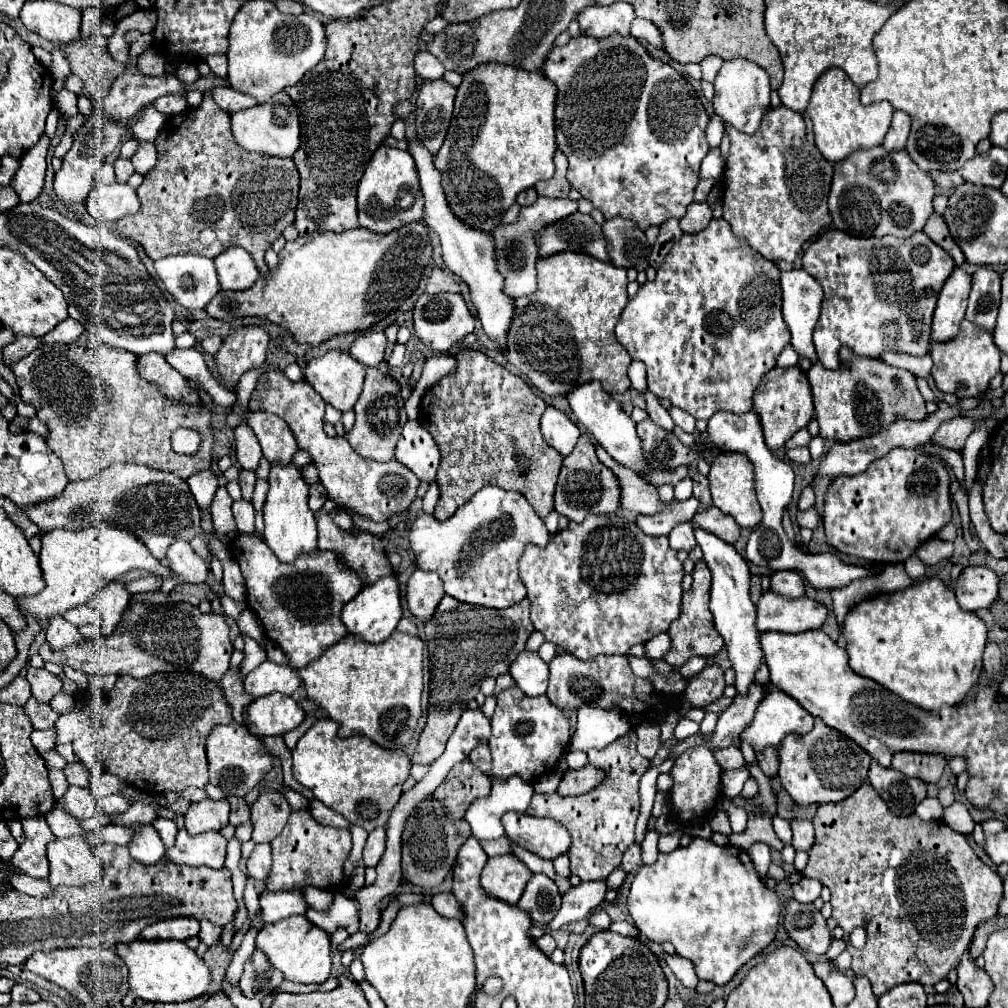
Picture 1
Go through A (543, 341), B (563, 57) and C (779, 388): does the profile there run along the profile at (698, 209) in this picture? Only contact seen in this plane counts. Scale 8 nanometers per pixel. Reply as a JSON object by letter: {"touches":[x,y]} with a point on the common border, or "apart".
{"A":"apart","B":{"touches":[686,210]},"C":"apart"}

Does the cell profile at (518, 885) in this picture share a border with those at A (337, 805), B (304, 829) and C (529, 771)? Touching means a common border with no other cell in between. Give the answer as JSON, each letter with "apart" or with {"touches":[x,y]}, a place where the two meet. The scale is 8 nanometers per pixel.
{"A":"apart","B":"apart","C":"apart"}

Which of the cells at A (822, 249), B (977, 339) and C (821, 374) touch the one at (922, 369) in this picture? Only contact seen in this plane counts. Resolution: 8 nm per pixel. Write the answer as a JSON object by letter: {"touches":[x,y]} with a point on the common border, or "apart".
{"A":{"touches":[903,353]},"B":{"touches":[932,364]},"C":{"touches":[897,366]}}

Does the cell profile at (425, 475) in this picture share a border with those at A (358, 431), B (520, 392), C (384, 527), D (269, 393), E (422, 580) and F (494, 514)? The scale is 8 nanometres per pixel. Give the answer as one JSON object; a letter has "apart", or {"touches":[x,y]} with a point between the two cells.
{"A":{"touches":[398,438]},"B":{"touches":[435,443]},"C":"apart","D":{"touches":[408,468]},"E":"apart","F":"apart"}

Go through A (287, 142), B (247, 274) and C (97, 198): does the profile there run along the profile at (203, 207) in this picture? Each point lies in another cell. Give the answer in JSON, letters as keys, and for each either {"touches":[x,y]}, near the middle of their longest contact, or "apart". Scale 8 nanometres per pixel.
{"A":{"touches":[250,151]},"B":{"touches":[245,251]},"C":{"touches":[137,210]}}

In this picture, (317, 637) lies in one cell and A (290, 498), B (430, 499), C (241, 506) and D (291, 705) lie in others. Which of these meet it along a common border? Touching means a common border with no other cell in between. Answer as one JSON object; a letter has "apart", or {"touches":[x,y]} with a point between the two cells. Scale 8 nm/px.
{"A":{"touches":[279,559]},"B":"apart","C":{"touches":[246,532]},"D":"apart"}

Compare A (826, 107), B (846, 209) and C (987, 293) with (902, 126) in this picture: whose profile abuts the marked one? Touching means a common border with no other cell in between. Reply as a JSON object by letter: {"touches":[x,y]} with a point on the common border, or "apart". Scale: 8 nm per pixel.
{"A":{"touches":[889,127]},"B":{"touches":[891,151]},"C":"apart"}

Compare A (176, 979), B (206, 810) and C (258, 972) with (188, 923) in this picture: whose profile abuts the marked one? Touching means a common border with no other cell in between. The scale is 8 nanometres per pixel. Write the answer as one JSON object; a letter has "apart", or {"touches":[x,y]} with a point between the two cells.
{"A":{"touches":[161,939]},"B":"apart","C":"apart"}

